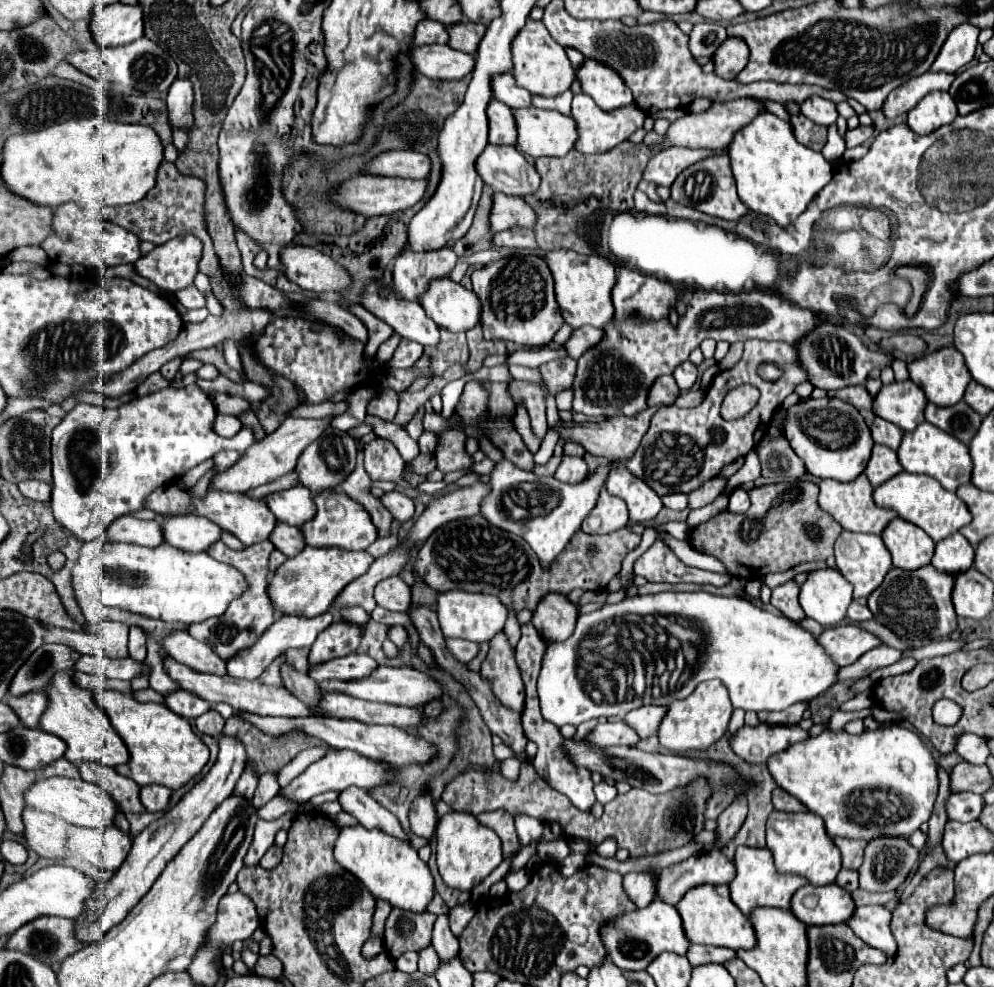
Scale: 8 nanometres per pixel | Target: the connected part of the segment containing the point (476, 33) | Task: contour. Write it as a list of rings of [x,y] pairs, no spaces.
[[[466,20],[466,22],[458,22],[454,26],[448,26],[446,30],[450,30],[450,42],[448,42],[450,48],[474,54],[478,48],[478,42],[482,40],[482,36],[486,32],[486,26]]]

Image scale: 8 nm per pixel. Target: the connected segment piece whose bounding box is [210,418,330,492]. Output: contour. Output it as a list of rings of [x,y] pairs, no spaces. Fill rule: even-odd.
[[[286,418],[278,430],[274,430],[272,434],[268,434],[264,440],[254,442],[254,446],[250,446],[250,450],[246,450],[238,462],[230,468],[226,468],[224,472],[216,474],[210,482],[212,490],[222,490],[222,492],[246,492],[250,488],[262,486],[262,484],[270,484],[290,472],[294,472],[296,460],[302,454],[302,450],[314,442],[326,428],[328,428],[330,418],[322,418],[322,420],[302,420],[302,418]]]

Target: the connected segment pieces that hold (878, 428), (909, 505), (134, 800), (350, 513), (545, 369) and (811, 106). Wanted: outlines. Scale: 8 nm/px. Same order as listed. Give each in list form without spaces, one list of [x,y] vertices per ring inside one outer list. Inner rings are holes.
[[[876,418],[874,424],[872,424],[872,436],[874,436],[874,442],[878,444],[884,444],[892,450],[898,450],[900,442],[902,442],[902,430],[898,426],[894,426],[892,422],[886,422],[882,418]]]
[[[900,472],[898,476],[890,478],[888,482],[880,484],[874,490],[874,502],[882,508],[890,508],[890,510],[898,512],[898,516],[902,520],[920,526],[934,542],[948,538],[950,534],[958,532],[960,528],[964,528],[972,520],[968,506],[956,494],[946,492],[940,482],[936,482],[930,476],[922,476],[922,474]]]
[[[84,762],[78,766],[78,770],[82,780],[102,786],[114,798],[122,812],[146,812],[140,802],[140,786],[132,778],[116,774],[116,770],[100,766],[96,762]]]
[[[322,492],[322,494],[314,494],[314,504],[316,504],[316,514],[310,522],[302,524],[302,536],[306,546],[320,546],[320,548],[328,548],[328,546],[336,546],[342,550],[366,550],[376,538],[378,538],[378,530],[370,520],[370,514],[358,504],[354,502],[350,496],[346,496],[344,492]],[[334,500],[344,508],[344,514],[340,518],[334,518],[334,514],[330,512],[330,508],[334,506]]]
[[[566,356],[564,360],[550,360],[540,366],[540,374],[544,378],[546,388],[556,394],[560,388],[568,388],[576,374],[576,360]]]
[[[814,96],[814,98],[808,98],[806,102],[802,102],[800,112],[806,118],[810,118],[812,122],[824,124],[824,126],[834,124],[836,122],[836,116],[838,116],[834,102],[826,100],[826,98],[820,98],[820,96]]]

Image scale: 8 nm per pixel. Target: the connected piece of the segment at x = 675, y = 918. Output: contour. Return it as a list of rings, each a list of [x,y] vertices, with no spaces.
[[[654,900],[648,908],[638,908],[610,922],[602,930],[602,940],[606,944],[610,960],[620,970],[644,970],[662,952],[674,952],[684,956],[690,948],[690,940],[686,938],[682,918],[678,916],[676,906],[664,900]]]

